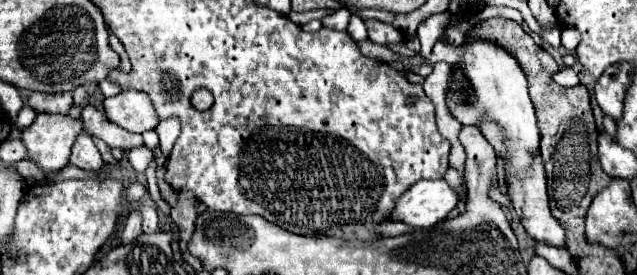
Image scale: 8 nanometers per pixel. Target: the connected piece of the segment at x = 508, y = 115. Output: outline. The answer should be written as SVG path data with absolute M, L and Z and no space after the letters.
M438 40L432 48L432 54L426 58L426 62L434 64L438 60L448 62L450 66L462 64L466 70L466 76L472 84L474 90L474 102L472 104L454 104L448 102L448 110L458 118L462 124L476 122L480 124L482 120L490 120L498 124L504 130L504 148L506 148L506 178L520 180L524 178L524 172L530 170L536 154L538 154L538 144L540 144L540 132L538 132L538 120L534 114L534 106L528 96L528 84L522 68L518 62L500 46L492 42L472 42L468 46L452 46L444 40Z

